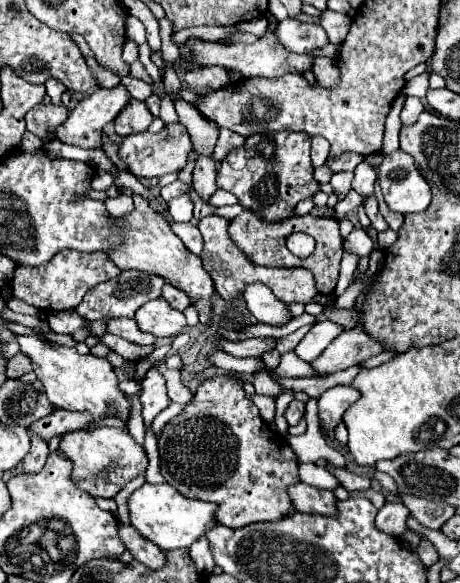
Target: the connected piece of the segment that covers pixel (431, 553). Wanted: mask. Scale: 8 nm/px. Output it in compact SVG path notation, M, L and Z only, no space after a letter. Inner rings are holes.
M421 540L419 546L415 548L415 554L421 558L421 562L423 562L425 566L433 566L433 564L437 562L437 558L439 558L437 548L435 548L433 542L429 542L429 540Z

